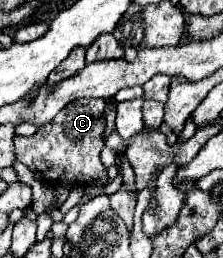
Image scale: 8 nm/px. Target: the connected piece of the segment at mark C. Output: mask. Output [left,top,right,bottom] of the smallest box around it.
[16,99,108,185]

